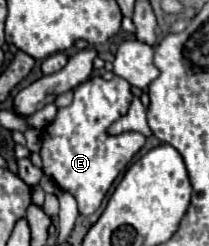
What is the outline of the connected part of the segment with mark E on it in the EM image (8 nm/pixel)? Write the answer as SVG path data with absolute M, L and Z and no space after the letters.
M91 77L75 87L73 103L59 109L57 117L43 129L43 173L77 199L81 215L91 215L97 211L111 183L127 167L133 155L145 145L145 135L135 131L119 135L107 133L115 121L127 115L131 97L131 85L125 79L113 77L111 81L105 81L103 77Z

